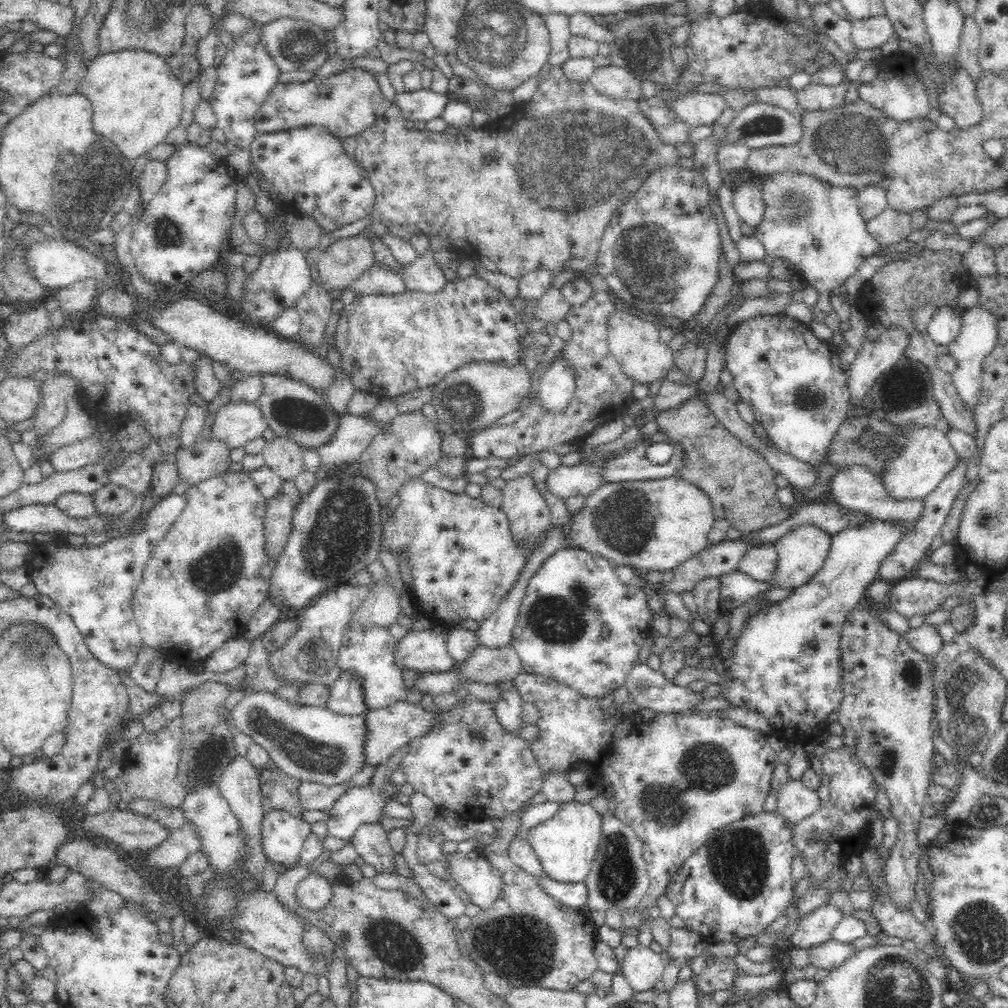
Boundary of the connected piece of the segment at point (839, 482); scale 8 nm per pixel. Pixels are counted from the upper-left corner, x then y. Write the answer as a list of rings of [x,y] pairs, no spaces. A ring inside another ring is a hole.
[[[841,465],[836,473],[830,477],[827,484],[829,492],[834,496],[834,500],[843,507],[858,509],[868,513],[871,519],[888,519],[900,523],[908,532],[920,516],[923,507],[923,500],[902,500],[896,502],[887,497],[883,484],[879,481],[876,473],[872,473],[866,466]]]

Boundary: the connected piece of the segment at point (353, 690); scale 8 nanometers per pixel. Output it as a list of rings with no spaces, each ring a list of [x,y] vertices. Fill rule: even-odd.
[[[342,673],[329,687],[329,697],[325,707],[332,714],[344,717],[360,717],[365,714],[365,707],[359,680],[352,673]]]

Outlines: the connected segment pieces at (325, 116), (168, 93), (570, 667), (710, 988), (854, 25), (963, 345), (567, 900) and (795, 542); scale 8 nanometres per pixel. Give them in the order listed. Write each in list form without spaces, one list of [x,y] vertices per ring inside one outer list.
[[[353,67],[324,79],[316,77],[306,82],[274,85],[258,107],[254,125],[258,133],[274,133],[296,126],[324,126],[337,138],[356,137],[382,119],[390,104],[375,75]]]
[[[118,49],[98,53],[88,65],[77,91],[90,99],[94,130],[116,144],[128,160],[140,160],[159,144],[166,143],[183,112],[185,84],[170,69],[162,55],[147,50]]]
[[[566,547],[562,550],[558,550],[554,556],[548,557],[548,560],[544,560],[544,564],[538,568],[536,574],[530,578],[530,585],[526,597],[523,599],[523,604],[520,608],[520,615],[513,631],[513,638],[509,642],[520,656],[523,671],[530,672],[531,674],[542,674],[558,679],[570,687],[580,691],[583,695],[602,698],[606,693],[614,688],[623,686],[626,677],[630,673],[630,670],[639,663],[639,652],[644,646],[649,631],[650,620],[653,616],[646,596],[642,591],[639,584],[623,584],[616,576],[615,566],[611,562],[603,557],[603,554],[592,553],[588,550],[579,549],[578,547]]]
[[[720,957],[720,961],[713,963],[708,960],[707,965],[704,967],[700,975],[693,976],[696,988],[700,994],[714,993],[716,990],[722,990],[725,988],[731,988],[735,982],[736,964],[730,957]]]
[[[886,13],[851,20],[852,41],[860,50],[882,47],[894,34],[894,23]]]
[[[980,304],[964,309],[961,320],[959,335],[952,344],[945,348],[945,351],[949,352],[958,363],[956,370],[951,374],[958,398],[971,412],[971,416],[975,416],[974,410],[976,410],[981,396],[982,362],[998,344],[998,321],[992,310]]]
[[[546,876],[535,877],[536,884],[554,900],[573,909],[580,909],[587,904],[587,888],[583,881],[558,882]]]
[[[805,522],[789,528],[778,540],[774,548],[778,553],[778,570],[773,584],[778,587],[798,588],[806,584],[824,564],[832,542],[831,534],[812,522]]]

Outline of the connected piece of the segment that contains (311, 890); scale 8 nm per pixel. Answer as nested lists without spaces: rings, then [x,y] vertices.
[[[313,873],[295,886],[296,902],[314,913],[322,911],[331,900],[330,883],[326,878]]]

